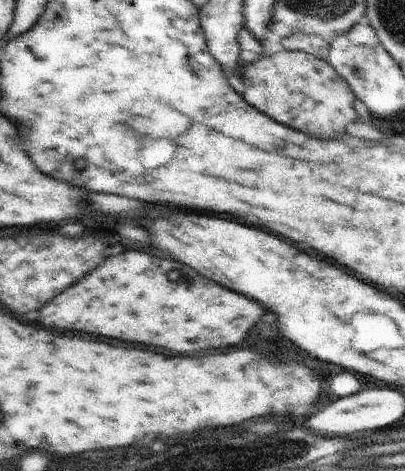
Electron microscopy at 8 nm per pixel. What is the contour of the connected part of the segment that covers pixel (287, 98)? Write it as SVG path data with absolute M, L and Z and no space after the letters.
M302 50L279 51L261 56L250 64L243 64L240 80L246 86L244 98L290 128L302 130L310 136L340 138L346 134L346 126L356 122L358 113L354 108L355 94L350 85L327 61Z

